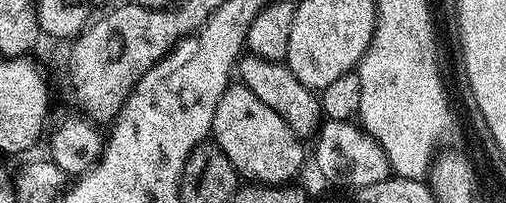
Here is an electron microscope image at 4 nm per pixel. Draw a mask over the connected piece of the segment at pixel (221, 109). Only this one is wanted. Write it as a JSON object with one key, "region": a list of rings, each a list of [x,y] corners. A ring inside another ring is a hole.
{"region":[[[242,85],[228,86],[227,92],[217,101],[217,113],[213,113],[213,125],[211,126],[213,142],[218,145],[229,157],[236,171],[244,180],[251,183],[266,183],[268,185],[287,185],[291,179],[303,167],[303,143],[304,140],[295,134],[295,130],[282,119],[275,110],[261,97],[257,97],[248,87]]]}

